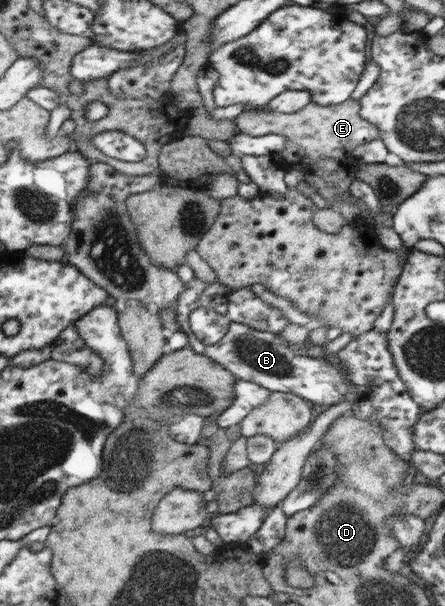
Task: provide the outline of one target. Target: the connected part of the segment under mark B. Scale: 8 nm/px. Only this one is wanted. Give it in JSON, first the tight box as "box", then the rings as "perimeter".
{"box":[173,275,423,493],"perimeter":[[[197,275],[184,285],[184,291],[177,298],[177,303],[173,308],[177,311],[176,320],[181,331],[188,335],[190,349],[195,351],[195,354],[203,355],[214,363],[223,365],[239,380],[251,381],[271,392],[280,391],[285,394],[293,394],[310,403],[325,405],[325,408],[343,402],[343,397],[351,396],[349,410],[351,415],[363,418],[363,420],[377,420],[381,426],[389,422],[387,444],[389,449],[392,449],[409,465],[405,480],[401,484],[401,489],[405,493],[409,493],[413,489],[413,481],[419,473],[415,464],[409,460],[411,453],[415,451],[415,442],[411,438],[412,426],[409,424],[419,421],[423,409],[413,401],[405,382],[399,378],[397,367],[393,362],[393,355],[389,350],[387,334],[369,330],[357,338],[353,338],[337,353],[340,360],[338,365],[327,363],[321,358],[313,359],[313,357],[305,357],[305,355],[295,355],[289,349],[289,342],[278,334],[259,331],[247,324],[233,321],[229,322],[227,333],[216,344],[203,344],[190,327],[191,311],[199,307],[209,307],[225,314],[228,310],[227,299],[232,292],[230,288],[219,282],[206,283]]]}

